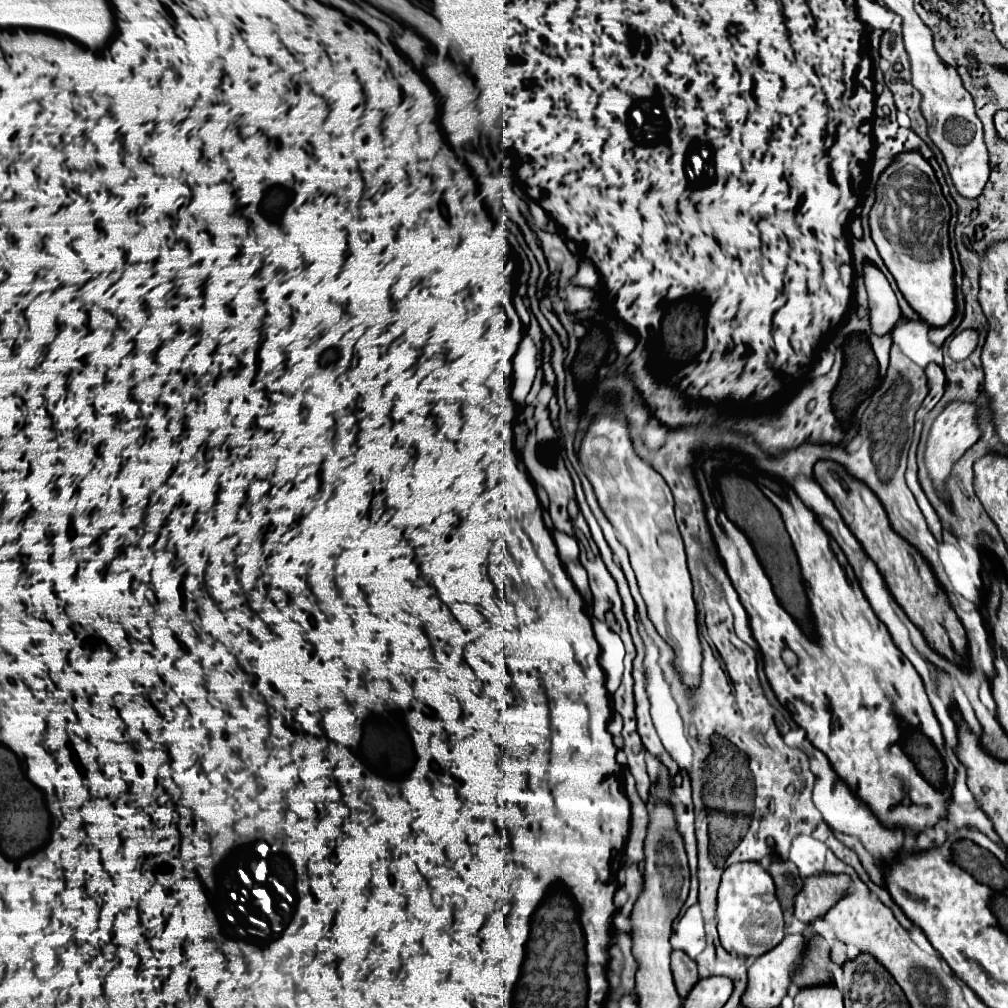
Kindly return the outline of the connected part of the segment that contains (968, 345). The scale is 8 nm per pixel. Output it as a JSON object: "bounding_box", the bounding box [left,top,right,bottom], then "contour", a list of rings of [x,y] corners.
{"bounding_box":[948,329,978,361],"contour":[[[966,329],[962,333],[956,333],[950,341],[950,347],[948,347],[948,353],[952,359],[956,361],[964,361],[978,345],[978,331],[974,329]]]}

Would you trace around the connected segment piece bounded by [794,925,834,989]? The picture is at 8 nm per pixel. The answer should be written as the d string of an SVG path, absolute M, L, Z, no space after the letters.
M812 927L804 931L806 937L812 941L812 949L808 949L808 957L804 957L804 969L794 977L794 985L800 989L804 987L816 987L816 985L830 985L834 981L834 973L830 969L830 943L812 933Z

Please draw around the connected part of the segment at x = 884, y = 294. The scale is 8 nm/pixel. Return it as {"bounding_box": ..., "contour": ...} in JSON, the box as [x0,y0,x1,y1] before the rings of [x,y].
{"bounding_box":[864,265,902,335],"contour":[[[864,265],[864,283],[870,297],[870,323],[874,335],[888,335],[896,327],[896,323],[902,319],[896,295],[886,281],[884,273],[872,265]]]}

